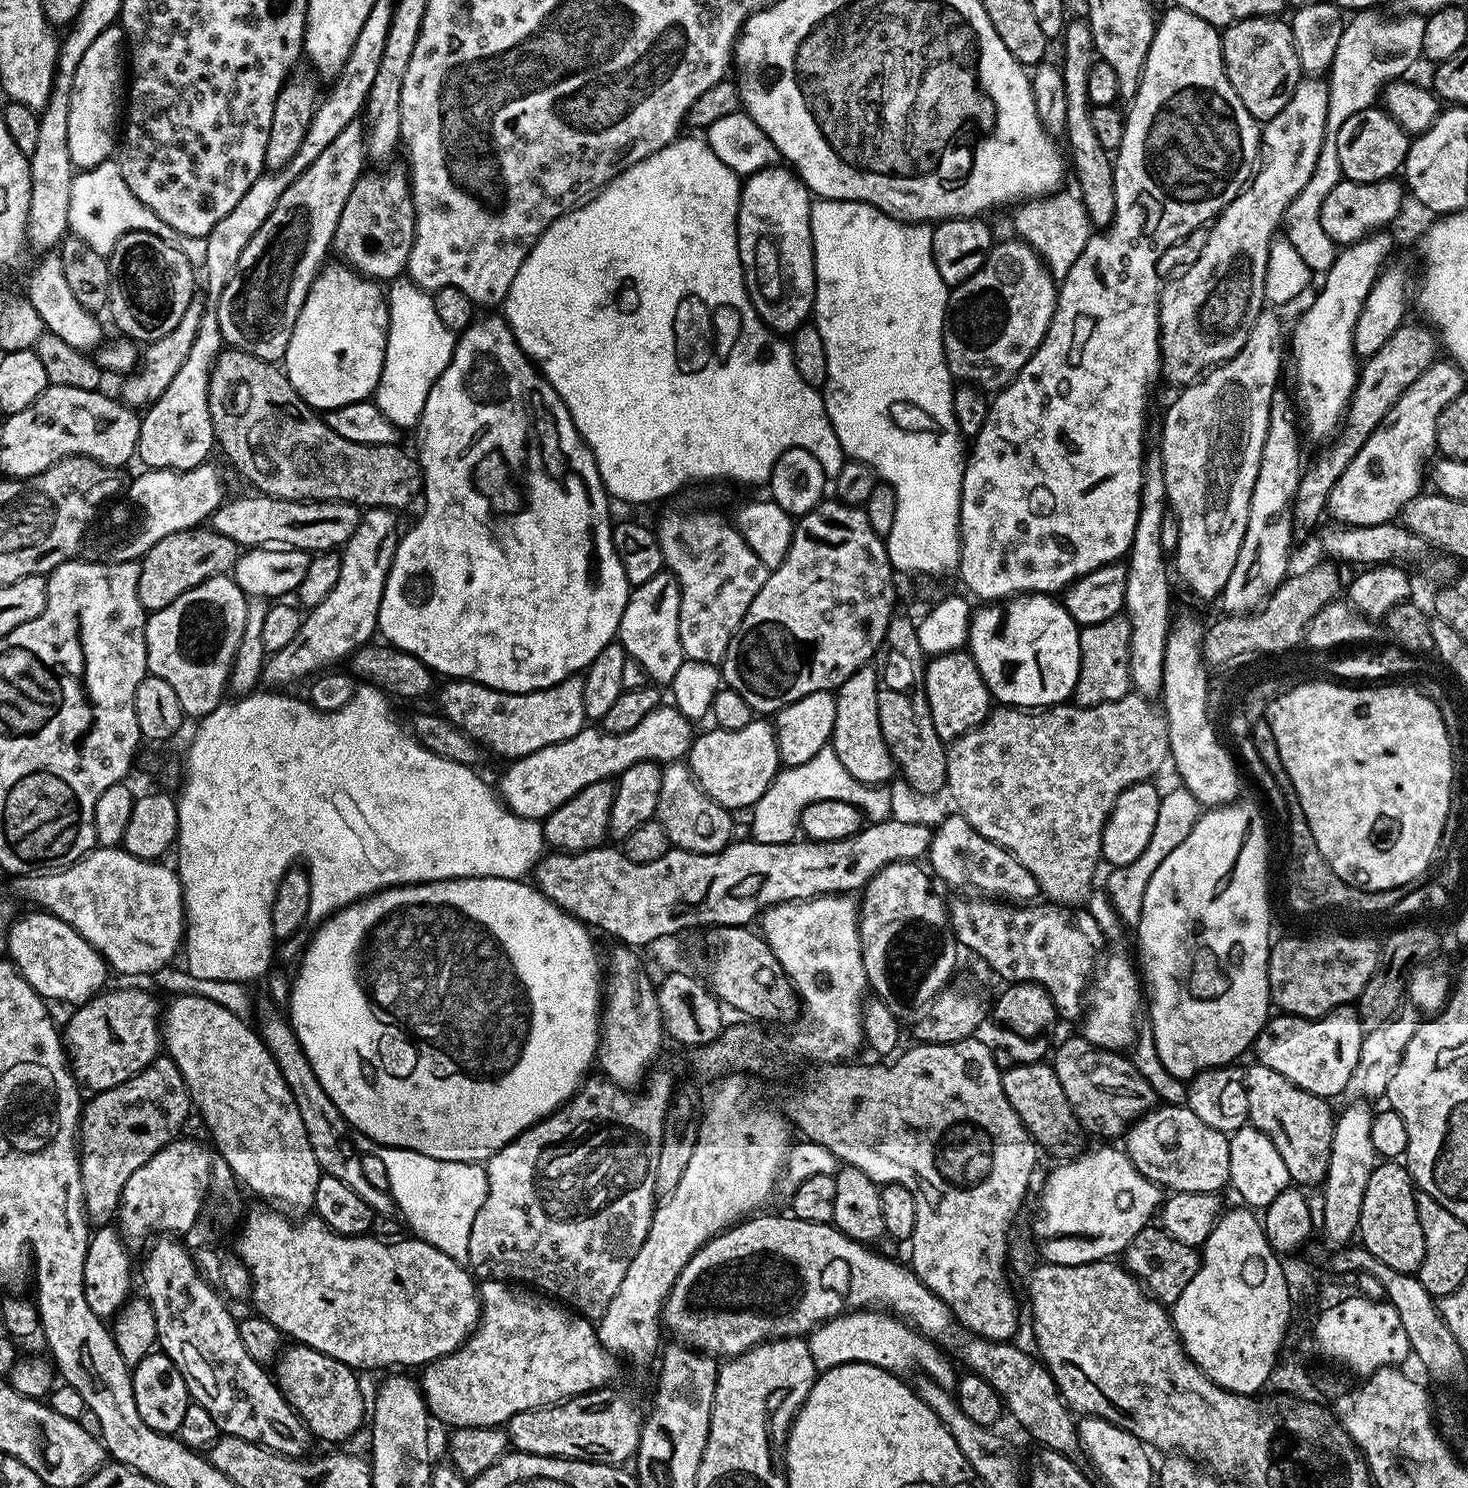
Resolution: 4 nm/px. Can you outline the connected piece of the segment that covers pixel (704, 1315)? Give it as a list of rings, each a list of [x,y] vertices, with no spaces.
[[[756,1214],[751,1218],[745,1219],[743,1222],[723,1231],[718,1236],[713,1236],[707,1244],[699,1248],[692,1257],[686,1262],[686,1266],[680,1269],[680,1276],[674,1282],[674,1286],[670,1290],[668,1299],[664,1301],[664,1311],[662,1313],[662,1324],[665,1329],[668,1328],[677,1336],[681,1345],[687,1346],[695,1351],[705,1353],[713,1358],[731,1358],[733,1356],[741,1356],[743,1352],[749,1352],[751,1348],[756,1348],[760,1344],[767,1344],[774,1340],[787,1340],[789,1338],[800,1338],[805,1334],[811,1333],[813,1330],[820,1327],[821,1324],[833,1320],[835,1316],[843,1316],[857,1310],[891,1310],[901,1320],[914,1326],[915,1331],[921,1336],[927,1336],[929,1340],[935,1342],[941,1349],[947,1350],[949,1353],[957,1352],[966,1363],[969,1364],[971,1371],[977,1376],[983,1376],[984,1379],[990,1382],[990,1386],[994,1386],[994,1390],[998,1390],[998,1394],[1004,1397],[1004,1402],[1007,1411],[1012,1412],[1012,1416],[1040,1443],[1040,1446],[1049,1448],[1055,1452],[1061,1452],[1063,1456],[1075,1457],[1076,1451],[1081,1451],[1080,1433],[1078,1431],[1078,1420],[1071,1408],[1064,1402],[1064,1397],[1060,1394],[1060,1389],[1056,1387],[1056,1379],[1051,1374],[1051,1371],[1035,1355],[1032,1356],[1028,1352],[1023,1352],[1020,1348],[1015,1348],[1015,1343],[1001,1342],[999,1340],[985,1340],[983,1336],[974,1336],[963,1324],[957,1322],[950,1309],[938,1299],[923,1282],[917,1278],[911,1267],[900,1264],[895,1264],[892,1260],[887,1260],[884,1256],[875,1256],[871,1252],[872,1248],[865,1246],[850,1237],[845,1236],[835,1226],[825,1227],[823,1224],[815,1224],[814,1222],[805,1222],[791,1214],[785,1216],[764,1216],[765,1214]]]

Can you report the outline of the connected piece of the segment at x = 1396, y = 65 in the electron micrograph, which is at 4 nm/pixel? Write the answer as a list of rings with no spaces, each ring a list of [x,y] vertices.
[[[1373,9],[1357,11],[1345,23],[1342,37],[1338,40],[1334,62],[1331,64],[1326,83],[1327,124],[1324,136],[1332,136],[1332,140],[1323,138],[1323,146],[1337,146],[1338,131],[1342,123],[1359,110],[1373,107],[1381,95],[1384,84],[1405,75],[1423,55],[1422,41],[1425,34],[1425,17],[1417,13],[1405,13],[1400,18],[1386,20],[1380,18]]]

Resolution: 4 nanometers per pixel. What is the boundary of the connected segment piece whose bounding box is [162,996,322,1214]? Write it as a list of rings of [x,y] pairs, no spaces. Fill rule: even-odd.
[[[176,996],[168,1001],[162,1012],[162,1044],[167,1059],[176,1063],[186,1082],[195,1111],[197,1108],[201,1118],[208,1123],[214,1148],[216,1143],[215,1151],[226,1160],[244,1188],[246,1186],[250,1191],[265,1196],[268,1199],[265,1201],[289,1213],[311,1213],[322,1173],[314,1158],[314,1150],[310,1150],[310,1138],[306,1134],[302,1114],[298,1114],[294,1094],[290,1086],[286,1086],[274,1058],[268,1053],[268,1047],[260,1039],[259,1031],[255,1027],[248,1028],[249,1021],[245,1017],[235,1016],[210,998]]]

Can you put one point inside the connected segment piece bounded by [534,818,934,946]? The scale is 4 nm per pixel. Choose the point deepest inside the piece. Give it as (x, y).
(635, 903)

